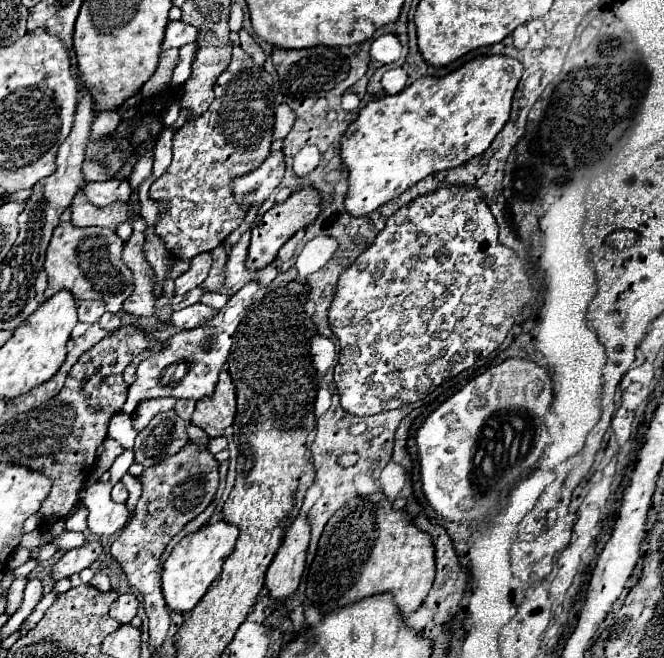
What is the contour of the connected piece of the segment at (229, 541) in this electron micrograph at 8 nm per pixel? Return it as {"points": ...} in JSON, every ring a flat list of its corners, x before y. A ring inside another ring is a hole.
{"points":[[221,520,221,522,215,522,215,524,203,526,195,534,185,536,173,548,171,556,163,564,163,582,161,582,163,596,165,596,165,602,167,602,169,610,185,614,185,612,191,612,197,606,197,602,205,596,211,582,221,574,223,562,233,552,237,536,239,536,239,530]]}

